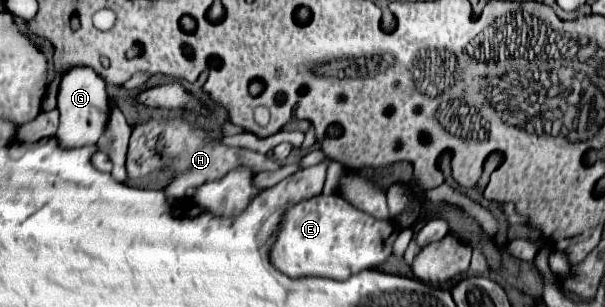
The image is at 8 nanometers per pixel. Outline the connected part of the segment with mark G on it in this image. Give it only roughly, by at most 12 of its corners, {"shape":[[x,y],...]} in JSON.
{"shape":[[92,67],[62,73],[56,101],[64,147],[98,143],[110,115]]}

